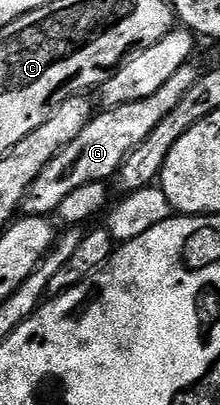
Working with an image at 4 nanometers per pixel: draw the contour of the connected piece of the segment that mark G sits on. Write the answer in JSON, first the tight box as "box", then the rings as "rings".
{"box":[22,64,201,218],"rings":[[[189,64],[178,68],[158,92],[151,96],[146,96],[146,100],[134,100],[134,104],[122,104],[104,108],[93,113],[90,124],[82,128],[82,133],[62,148],[42,172],[38,172],[38,180],[30,184],[28,194],[24,198],[22,207],[23,213],[30,218],[46,218],[55,215],[59,211],[62,200],[70,196],[70,192],[75,192],[77,188],[82,188],[82,184],[94,184],[95,182],[108,182],[119,175],[122,164],[128,156],[140,144],[142,144],[174,108],[188,95],[194,88],[194,84],[201,77],[201,71],[195,70],[195,65]]]}

